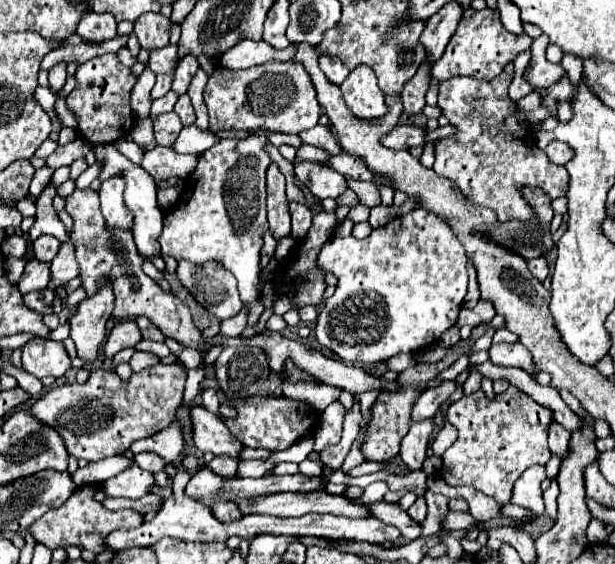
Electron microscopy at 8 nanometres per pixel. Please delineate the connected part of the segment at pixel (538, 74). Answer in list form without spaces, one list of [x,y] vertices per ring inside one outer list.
[[[541,34],[531,44],[531,66],[529,66],[529,72],[527,72],[527,82],[533,88],[541,88],[541,86],[549,88],[565,76],[565,70],[559,64],[547,62],[547,58],[545,58],[547,44],[549,44],[549,38],[545,34]]]

